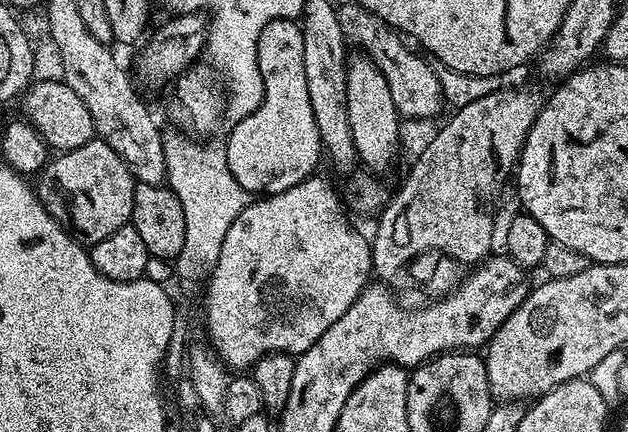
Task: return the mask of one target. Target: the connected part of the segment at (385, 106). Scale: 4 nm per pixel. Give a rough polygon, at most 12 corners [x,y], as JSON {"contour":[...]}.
{"contour":[[347,59],[349,132],[368,171],[399,154],[401,119],[385,76]]}

